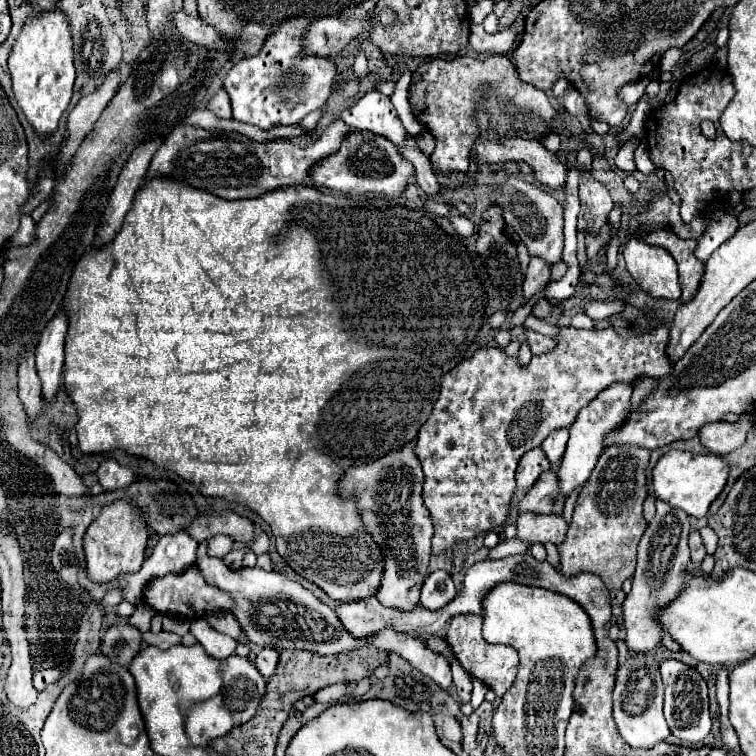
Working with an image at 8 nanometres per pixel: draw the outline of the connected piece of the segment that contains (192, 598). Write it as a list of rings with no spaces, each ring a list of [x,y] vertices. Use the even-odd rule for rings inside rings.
[[[191,566],[179,574],[167,574],[161,578],[153,578],[143,592],[143,600],[157,612],[175,612],[185,618],[199,618],[211,610],[233,610],[233,606],[235,606],[227,592],[223,592],[215,586],[209,586],[205,582],[203,574],[199,572],[197,566]]]

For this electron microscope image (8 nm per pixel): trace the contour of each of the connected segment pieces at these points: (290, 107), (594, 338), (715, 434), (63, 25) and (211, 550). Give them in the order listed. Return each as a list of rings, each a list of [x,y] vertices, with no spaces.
[[[295,16],[283,24],[271,26],[261,52],[241,58],[225,78],[225,90],[231,98],[233,118],[270,130],[281,124],[297,124],[309,112],[321,108],[333,92],[337,66],[331,58],[303,54],[303,38],[311,18]]]
[[[659,324],[655,330],[651,332],[645,332],[641,334],[639,338],[633,336],[633,338],[621,338],[619,334],[615,334],[613,328],[605,328],[605,330],[577,330],[577,328],[561,328],[561,334],[557,336],[557,348],[553,352],[547,352],[547,354],[539,354],[539,356],[533,356],[529,364],[519,364],[517,358],[511,358],[507,356],[503,350],[499,348],[481,348],[479,352],[475,352],[469,360],[463,360],[459,366],[455,366],[453,370],[449,370],[443,378],[441,378],[441,394],[439,394],[439,400],[435,402],[435,408],[431,412],[431,416],[427,418],[427,422],[421,426],[419,430],[419,436],[417,436],[417,444],[415,444],[415,454],[423,466],[423,474],[425,474],[425,484],[423,484],[423,500],[425,500],[425,506],[427,510],[431,512],[431,520],[433,520],[433,526],[435,526],[435,534],[433,534],[433,554],[441,554],[441,552],[449,552],[457,542],[463,542],[463,540],[469,540],[469,538],[475,538],[477,534],[481,532],[489,532],[497,526],[501,526],[507,516],[509,516],[509,504],[511,504],[511,498],[515,496],[515,468],[521,460],[521,456],[531,450],[531,448],[537,448],[541,446],[541,442],[553,432],[553,430],[559,430],[559,428],[569,428],[575,420],[575,416],[579,414],[579,410],[583,406],[587,406],[601,390],[605,390],[607,386],[611,386],[613,382],[635,382],[639,380],[641,376],[653,376],[653,378],[667,378],[669,376],[669,370],[671,370],[671,364],[669,364],[669,358],[665,354],[665,348],[667,348],[667,340],[669,340],[669,328],[665,324]]]
[[[742,414],[739,422],[709,422],[699,430],[699,440],[707,448],[707,452],[713,454],[729,454],[737,450],[749,432],[749,428],[754,425],[754,420],[749,414]]]
[[[53,10],[27,18],[21,34],[11,48],[9,72],[13,78],[15,98],[23,108],[29,124],[39,136],[49,136],[53,130],[57,130],[57,122],[71,100],[75,82],[73,38],[65,12]]]
[[[213,536],[207,540],[207,554],[223,558],[227,552],[231,552],[233,540],[229,536]]]

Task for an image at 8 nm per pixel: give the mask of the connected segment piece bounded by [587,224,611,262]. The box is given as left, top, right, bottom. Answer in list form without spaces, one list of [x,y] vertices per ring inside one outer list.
[[[607,224],[607,226],[597,234],[597,236],[587,234],[587,256],[589,256],[589,260],[591,260],[591,262],[593,262],[593,260],[597,260],[599,252],[607,246],[609,238],[611,238],[611,226],[609,226],[609,224]]]

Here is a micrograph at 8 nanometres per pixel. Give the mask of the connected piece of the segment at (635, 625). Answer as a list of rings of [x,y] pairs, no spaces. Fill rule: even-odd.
[[[657,500],[657,514],[647,526],[641,542],[639,542],[639,556],[637,556],[637,570],[633,576],[633,588],[623,602],[623,616],[625,616],[625,630],[627,630],[627,648],[633,654],[649,654],[653,652],[663,636],[663,628],[655,622],[655,614],[659,606],[669,604],[685,584],[685,570],[691,562],[689,558],[689,516],[667,502]]]

